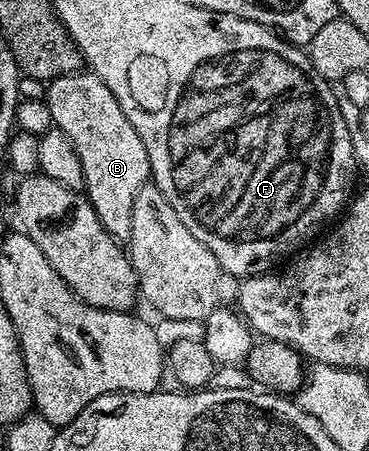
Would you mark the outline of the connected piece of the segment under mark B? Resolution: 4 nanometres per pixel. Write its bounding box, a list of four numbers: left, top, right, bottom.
[43,70,151,241]

